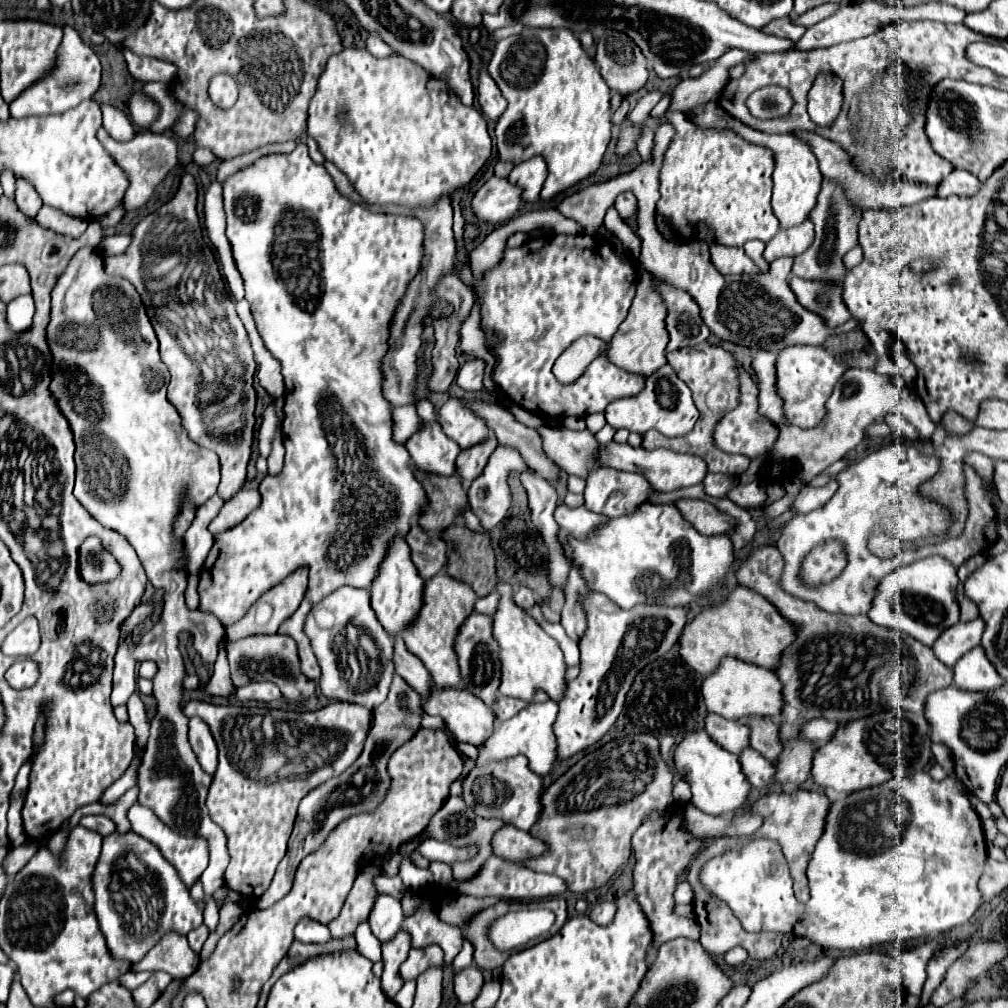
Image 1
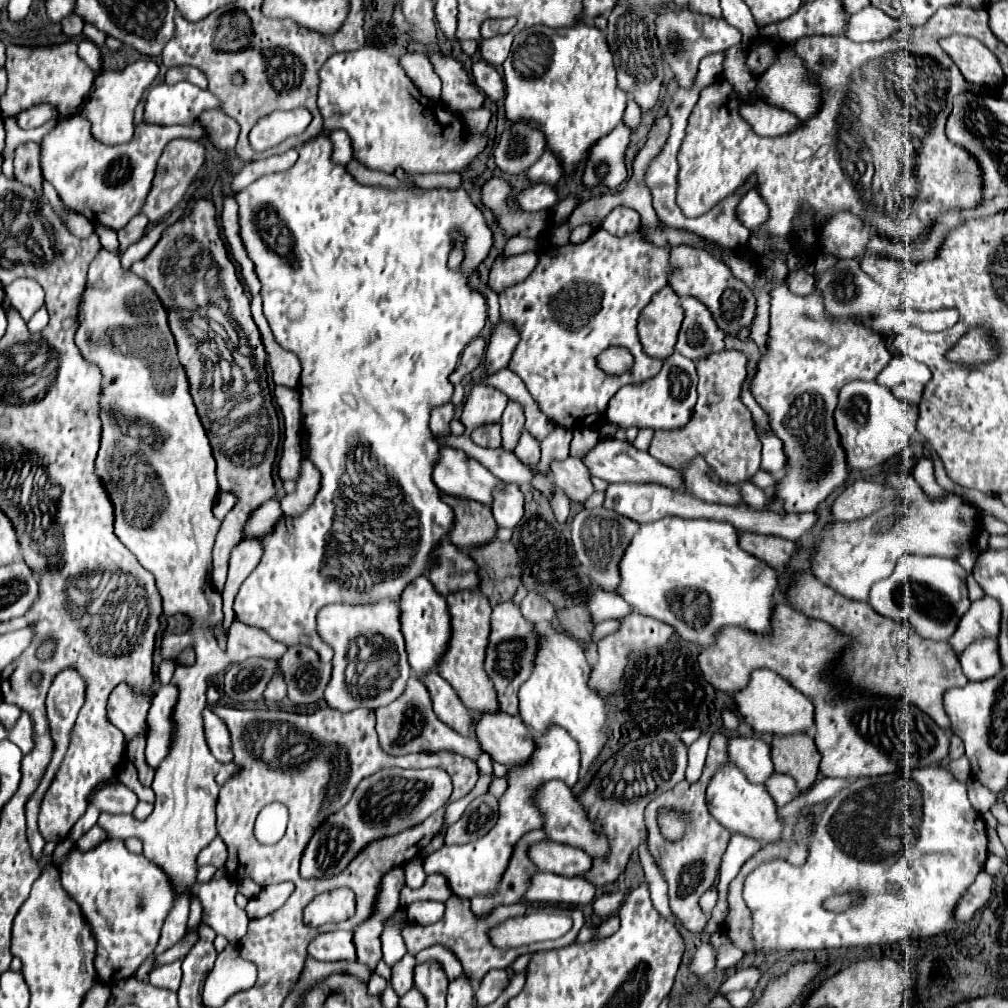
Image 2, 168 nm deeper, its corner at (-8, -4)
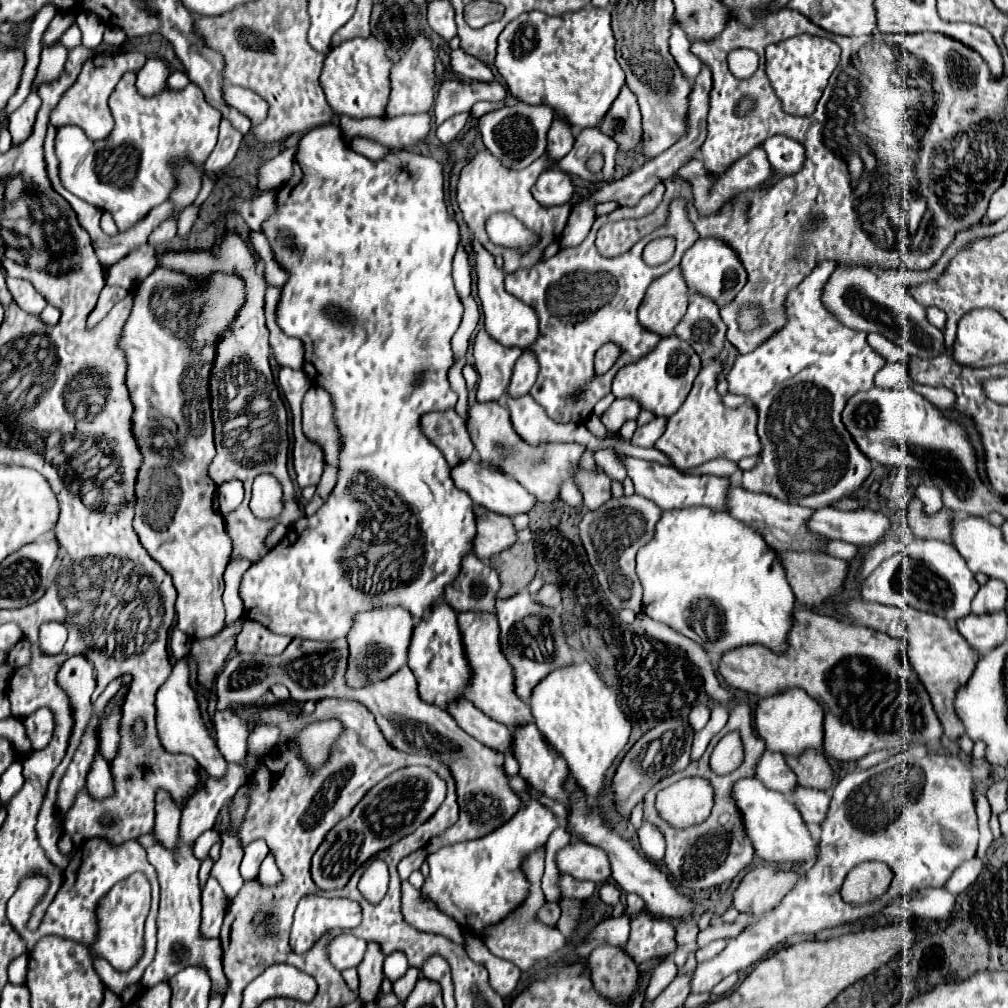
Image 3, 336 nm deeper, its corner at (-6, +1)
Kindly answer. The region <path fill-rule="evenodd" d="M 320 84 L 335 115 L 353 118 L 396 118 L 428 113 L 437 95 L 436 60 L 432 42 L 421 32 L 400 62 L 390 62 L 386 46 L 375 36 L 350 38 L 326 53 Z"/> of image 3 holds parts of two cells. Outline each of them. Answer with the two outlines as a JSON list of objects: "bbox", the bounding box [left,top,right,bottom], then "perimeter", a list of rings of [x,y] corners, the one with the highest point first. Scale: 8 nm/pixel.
[{"bbox":[384,32,437,119],"perimeter":[[[421,32],[416,35],[412,41],[411,48],[408,49],[406,56],[400,62],[392,65],[390,71],[390,90],[389,102],[384,110],[384,119],[396,118],[402,115],[428,113],[437,95],[436,78],[436,60],[437,55],[432,49],[432,42],[427,35]]]},{"bbox":[320,36,390,118],"perimeter":[[[375,36],[366,38],[350,38],[326,53],[323,69],[320,74],[320,84],[329,106],[335,115],[347,115],[353,118],[379,117],[389,102],[390,62],[386,46]]]}]

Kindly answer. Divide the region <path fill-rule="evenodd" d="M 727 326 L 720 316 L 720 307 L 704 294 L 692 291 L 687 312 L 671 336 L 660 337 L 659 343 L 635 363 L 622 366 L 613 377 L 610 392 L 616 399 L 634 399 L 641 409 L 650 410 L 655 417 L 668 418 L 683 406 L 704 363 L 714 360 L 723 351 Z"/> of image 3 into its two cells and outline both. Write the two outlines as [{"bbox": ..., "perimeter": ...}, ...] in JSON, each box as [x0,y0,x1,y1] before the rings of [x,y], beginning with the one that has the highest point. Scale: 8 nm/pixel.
[{"bbox":[674,291,727,363],"perimeter":[[[692,291],[687,312],[675,326],[674,333],[693,347],[702,363],[714,360],[723,351],[727,326],[720,316],[720,307],[704,294]]]},{"bbox":[610,333,702,419],"perimeter":[[[675,333],[671,336],[660,337],[654,350],[639,358],[635,363],[622,366],[615,373],[610,392],[616,399],[636,400],[641,409],[650,410],[655,417],[669,419],[683,406],[702,365],[700,356],[693,347],[684,343],[684,340],[679,339]]]}]

